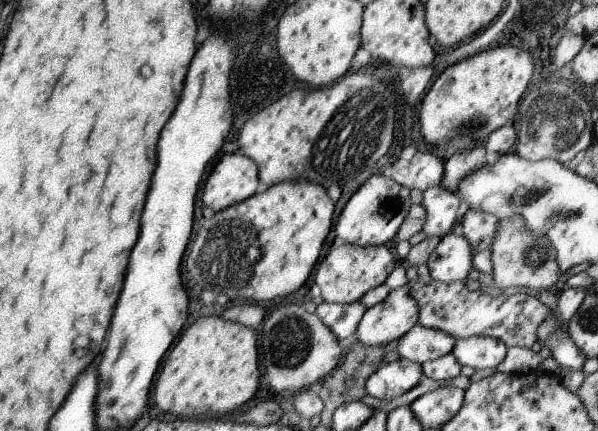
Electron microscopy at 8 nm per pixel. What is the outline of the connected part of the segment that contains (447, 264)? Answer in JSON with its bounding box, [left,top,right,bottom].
[427,233,473,283]

